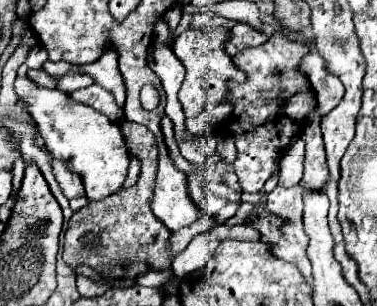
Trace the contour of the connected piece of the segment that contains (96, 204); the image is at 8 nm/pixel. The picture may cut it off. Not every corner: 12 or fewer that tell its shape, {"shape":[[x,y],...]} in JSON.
{"shape":[[122,123],[134,187],[78,209],[64,261],[112,281],[170,269],[152,213],[158,145]]}

